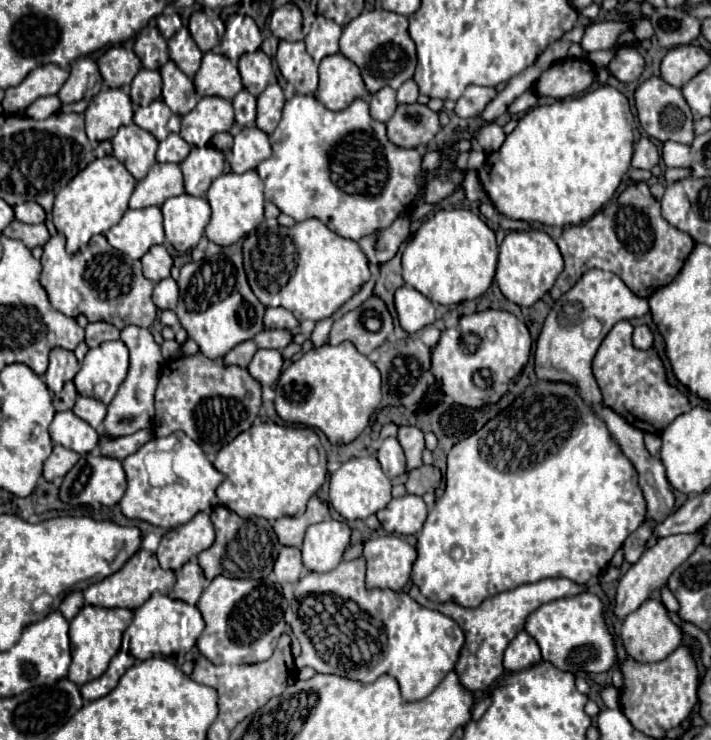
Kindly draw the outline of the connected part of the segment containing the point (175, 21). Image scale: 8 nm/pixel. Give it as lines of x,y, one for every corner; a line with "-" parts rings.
161,14
161,16
157,18
157,28
159,28
159,32
163,34
163,38
171,38
171,36
181,28
181,20
179,20
177,14
171,14
171,16

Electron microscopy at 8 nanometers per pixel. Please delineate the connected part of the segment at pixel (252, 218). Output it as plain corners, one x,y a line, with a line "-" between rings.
255,170
245,174
235,174
235,172
221,174
207,190
207,200
211,204
213,216
205,228
205,236
219,246
235,244
237,240
247,236
251,230
255,230
263,222
263,204
265,204
263,180
259,178

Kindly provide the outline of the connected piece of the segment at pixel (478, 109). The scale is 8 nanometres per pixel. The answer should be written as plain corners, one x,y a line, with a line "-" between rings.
469,86
465,94
457,100
455,114
461,118
473,118
483,112
483,108
495,98
495,88
485,88
485,86

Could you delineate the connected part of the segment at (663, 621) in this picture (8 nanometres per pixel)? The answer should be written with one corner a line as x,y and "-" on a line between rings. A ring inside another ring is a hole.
649,598
645,600
635,612
631,612
621,626
621,638
625,644
625,650
631,658
637,662
659,662
667,658
683,640
681,628
671,620
665,604
661,600

